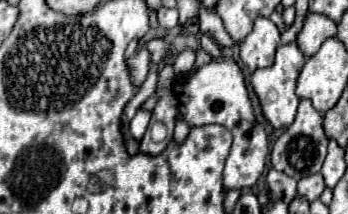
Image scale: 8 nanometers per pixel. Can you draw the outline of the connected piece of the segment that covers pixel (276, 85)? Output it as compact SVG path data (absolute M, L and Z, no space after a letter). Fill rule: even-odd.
M281 44L277 48L275 64L269 68L259 68L251 74L249 82L253 86L253 92L257 94L257 98L261 102L265 120L273 128L287 128L295 120L295 112L297 112L297 104L299 104L299 98L295 96L295 82L297 82L297 76L301 72L303 64L305 64L305 58L303 58L301 50L297 48L297 44Z

